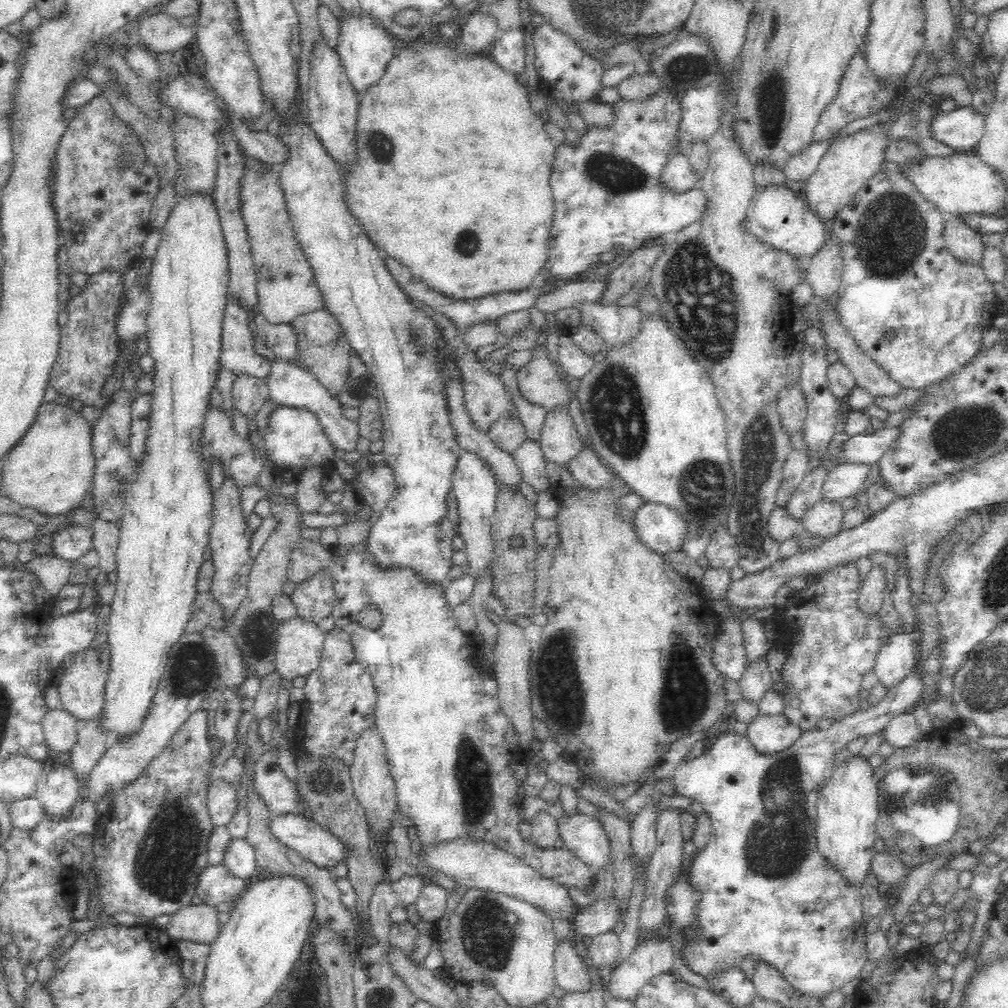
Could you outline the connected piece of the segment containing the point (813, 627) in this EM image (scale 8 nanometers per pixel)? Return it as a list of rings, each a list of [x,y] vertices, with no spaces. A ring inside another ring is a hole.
[[[855,563],[832,568],[830,572],[820,577],[814,576],[808,580],[806,588],[789,596],[783,609],[777,609],[773,619],[778,621],[779,634],[783,647],[788,650],[786,662],[780,673],[780,682],[786,679],[788,690],[782,692],[785,708],[783,714],[794,722],[803,732],[812,731],[812,727],[821,726],[826,718],[839,721],[863,707],[858,692],[864,674],[871,672],[874,657],[878,647],[886,640],[888,629],[882,625],[880,617],[866,616],[857,606],[856,599],[860,588],[860,575]],[[788,633],[798,633],[800,642],[789,645]]]

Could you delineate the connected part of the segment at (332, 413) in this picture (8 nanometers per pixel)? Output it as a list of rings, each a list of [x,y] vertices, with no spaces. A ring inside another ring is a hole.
[[[279,357],[275,359],[272,373],[267,381],[270,402],[277,404],[277,406],[286,405],[311,410],[314,414],[318,415],[324,431],[328,433],[328,439],[336,445],[341,454],[355,450],[355,440],[359,436],[358,425],[356,421],[351,421],[342,414],[341,408],[343,405],[339,401],[339,398],[332,395],[319,382],[319,379],[307,369],[282,361]]]

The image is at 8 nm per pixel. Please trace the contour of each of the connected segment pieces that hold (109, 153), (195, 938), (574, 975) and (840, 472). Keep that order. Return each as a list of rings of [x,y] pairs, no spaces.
[[[102,95],[71,111],[68,130],[60,138],[56,156],[55,209],[60,224],[59,244],[66,248],[69,270],[90,277],[102,272],[124,276],[143,259],[143,247],[150,232],[150,208],[160,190],[158,169],[142,139],[130,123],[116,115],[112,103]]]
[[[190,903],[171,913],[166,929],[176,941],[184,939],[193,942],[210,942],[217,937],[220,930],[218,913],[215,906]]]
[[[568,937],[555,944],[553,973],[556,985],[566,992],[580,992],[590,988],[587,972],[572,939]]]
[[[848,461],[835,464],[822,485],[822,499],[839,503],[844,498],[853,497],[871,473],[874,468],[866,463]]]

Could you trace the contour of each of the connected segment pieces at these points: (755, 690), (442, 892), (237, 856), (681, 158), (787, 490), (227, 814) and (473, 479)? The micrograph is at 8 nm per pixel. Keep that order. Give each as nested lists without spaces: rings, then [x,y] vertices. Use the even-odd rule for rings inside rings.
[[[766,653],[751,660],[747,664],[742,680],[738,681],[743,698],[758,704],[763,692],[770,688],[773,674],[768,668],[768,656],[766,656]]]
[[[424,880],[420,887],[416,904],[417,912],[422,920],[436,922],[446,914],[448,894],[446,889],[432,880]]]
[[[233,839],[224,856],[224,865],[238,878],[251,881],[259,876],[255,849],[245,839]]]
[[[682,152],[668,160],[660,179],[662,183],[678,192],[699,187],[701,182],[700,173],[694,171],[687,153]]]
[[[801,447],[793,450],[784,464],[777,506],[784,506],[790,501],[793,492],[800,486],[810,469],[808,452]]]
[[[216,777],[208,792],[207,805],[214,826],[226,827],[240,806],[236,787]]]
[[[462,450],[452,476],[452,488],[458,501],[458,534],[464,540],[464,552],[468,562],[466,573],[474,575],[474,578],[484,567],[491,566],[490,517],[495,508],[498,485],[492,465],[479,452]]]

